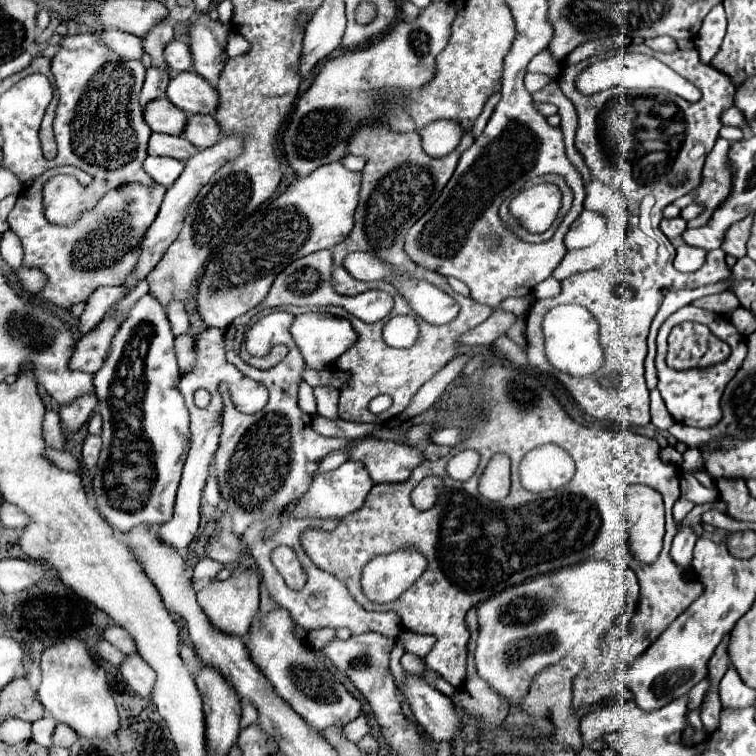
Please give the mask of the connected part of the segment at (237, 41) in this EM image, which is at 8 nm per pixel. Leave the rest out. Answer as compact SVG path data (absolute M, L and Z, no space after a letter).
M231 31L229 37L227 37L227 55L239 57L239 55L245 55L245 53L249 53L249 43L241 37L241 33Z

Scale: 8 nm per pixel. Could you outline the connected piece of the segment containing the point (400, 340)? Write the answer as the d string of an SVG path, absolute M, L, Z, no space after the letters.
M409 315L393 317L383 327L383 339L389 347L409 347L417 341L417 323Z

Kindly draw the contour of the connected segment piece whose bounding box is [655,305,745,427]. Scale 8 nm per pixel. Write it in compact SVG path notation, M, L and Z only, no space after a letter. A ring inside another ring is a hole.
M687 305L687 307L681 307L679 311L675 311L659 329L659 335L657 335L657 359L655 359L655 365L657 365L657 371L659 371L659 385L657 385L657 389L661 391L661 397L663 397L665 405L667 405L667 411L671 413L671 417L677 423L691 425L691 427L711 427L711 425L715 425L717 423L717 415L721 415L721 409L719 408L723 389L725 389L725 385L733 379L735 373L741 367L743 357L745 357L745 337L741 337L737 333L737 329L723 315L711 313L711 311L693 307L693 305ZM685 321L703 323L719 339L729 343L731 355L729 355L727 361L723 361L719 365L713 365L713 367L707 367L707 369L691 369L691 371L689 369L687 371L675 371L675 369L667 367L665 357L667 357L668 336L674 326L685 323Z

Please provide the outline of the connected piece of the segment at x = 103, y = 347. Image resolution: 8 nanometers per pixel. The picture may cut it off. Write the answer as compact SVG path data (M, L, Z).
M109 311L93 331L83 335L77 341L73 359L69 363L71 369L81 369L85 373L95 375L103 367L103 361L109 355L111 341L115 337L115 333L119 331L123 319L125 319L123 315L115 315L113 311Z

